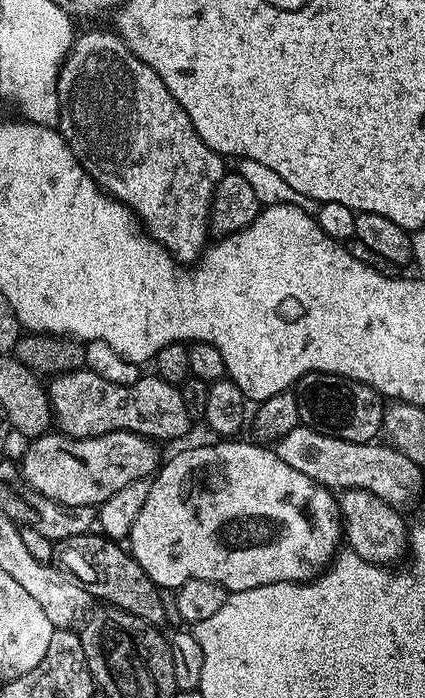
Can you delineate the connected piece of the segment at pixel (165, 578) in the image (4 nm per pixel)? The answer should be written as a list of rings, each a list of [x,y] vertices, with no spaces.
[[[228,438],[223,442],[216,442],[220,444],[204,444],[201,448],[196,448],[193,452],[180,452],[177,456],[172,456],[163,461],[162,467],[155,473],[154,479],[148,485],[148,493],[146,494],[146,503],[142,506],[142,514],[138,514],[138,518],[134,518],[134,526],[132,527],[132,535],[130,537],[130,551],[135,558],[136,561],[142,566],[142,570],[147,576],[153,580],[161,589],[167,590],[175,590],[186,582],[190,582],[194,578],[202,578],[205,580],[216,581],[223,588],[227,588],[229,593],[233,592],[241,592],[242,590],[250,590],[251,588],[266,588],[269,586],[275,586],[277,584],[298,584],[301,582],[312,582],[317,579],[318,573],[316,571],[319,570],[320,567],[323,566],[324,563],[327,562],[328,559],[332,556],[332,551],[336,548],[336,543],[340,540],[340,520],[336,517],[336,500],[331,491],[328,488],[317,484],[315,481],[311,480],[308,476],[303,476],[301,472],[298,470],[294,470],[290,466],[286,464],[286,462],[282,462],[282,458],[278,458],[278,454],[271,448],[262,444],[257,444],[255,442],[247,442],[248,444],[243,444],[240,441],[240,438]]]

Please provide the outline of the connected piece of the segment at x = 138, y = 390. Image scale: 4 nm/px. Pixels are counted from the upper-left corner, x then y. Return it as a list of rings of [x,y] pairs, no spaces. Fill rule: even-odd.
[[[81,370],[57,376],[51,384],[48,392],[57,421],[62,424],[61,431],[78,440],[111,432],[137,432],[158,442],[162,438],[176,440],[187,434],[194,420],[186,402],[182,402],[179,387],[155,374],[141,375],[140,380],[130,386],[118,386],[106,382],[106,378],[98,378],[98,374]]]

